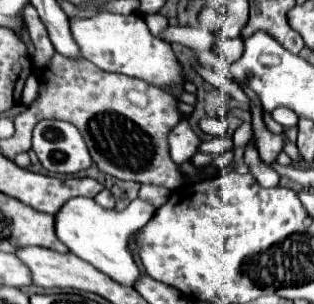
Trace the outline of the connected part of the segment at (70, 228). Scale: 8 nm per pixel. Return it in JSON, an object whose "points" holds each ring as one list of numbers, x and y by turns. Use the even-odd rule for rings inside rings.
{"points":[[73,197,61,207,59,215,55,215,55,231,71,253,91,263,101,273,109,275,113,281,125,287,135,287,137,281,143,277,143,273,133,261,133,255,129,251,129,241,143,225,147,225,147,221,153,217,153,211,155,207,141,199,135,199,123,211,115,211,115,209,103,209,89,197]]}

